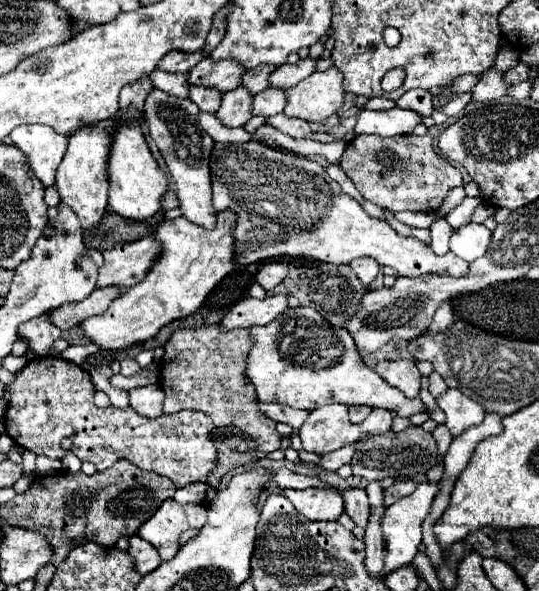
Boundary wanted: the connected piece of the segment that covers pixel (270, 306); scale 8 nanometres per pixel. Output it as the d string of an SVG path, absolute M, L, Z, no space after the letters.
M273 295L267 299L253 299L247 297L239 301L223 319L221 319L221 331L229 329L249 329L253 325L267 325L277 315L287 311L287 297L285 295Z

